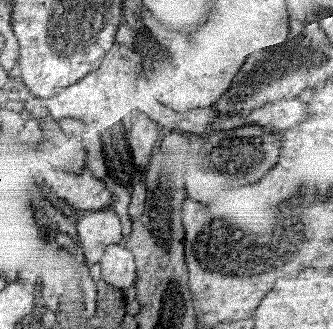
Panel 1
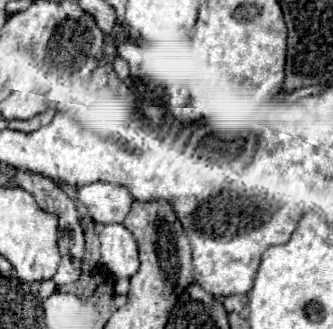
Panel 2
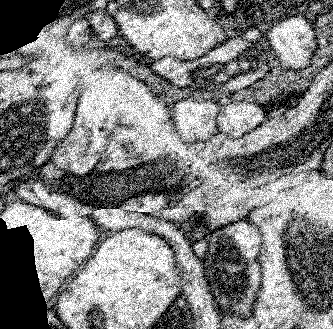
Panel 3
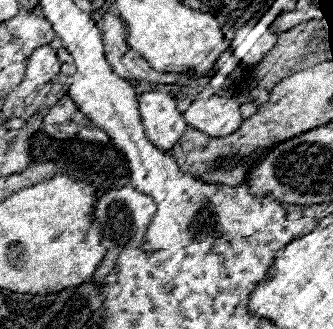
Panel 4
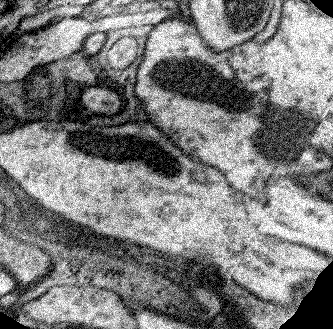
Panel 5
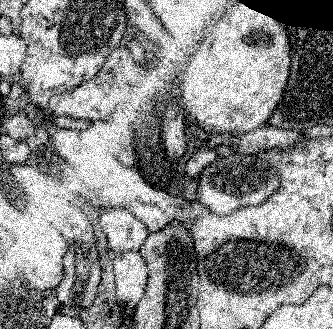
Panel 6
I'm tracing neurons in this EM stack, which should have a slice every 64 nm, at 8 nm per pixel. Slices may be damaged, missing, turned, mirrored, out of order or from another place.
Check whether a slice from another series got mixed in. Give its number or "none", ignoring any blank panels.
5

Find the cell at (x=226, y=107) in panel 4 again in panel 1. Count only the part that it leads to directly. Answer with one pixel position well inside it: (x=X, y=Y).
(x=117, y=265)

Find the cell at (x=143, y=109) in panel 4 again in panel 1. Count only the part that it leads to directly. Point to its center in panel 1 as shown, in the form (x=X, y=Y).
(x=97, y=230)

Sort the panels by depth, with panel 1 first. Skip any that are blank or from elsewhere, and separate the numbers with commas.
1, 3, 6, 2, 4

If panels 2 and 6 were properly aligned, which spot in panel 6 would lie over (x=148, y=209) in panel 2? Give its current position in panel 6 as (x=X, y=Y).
(x=166, y=245)

